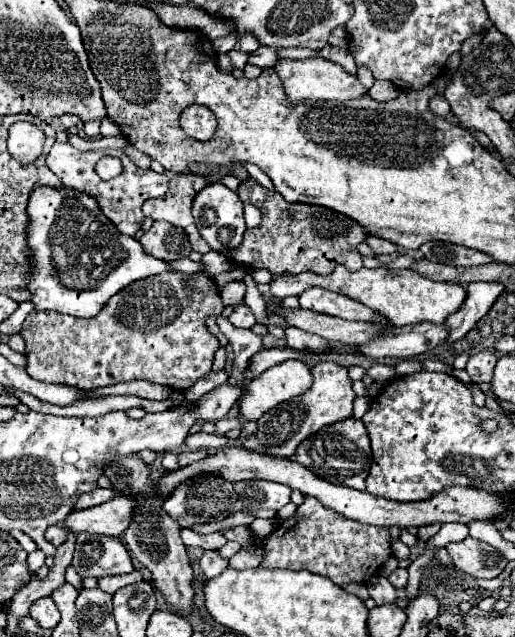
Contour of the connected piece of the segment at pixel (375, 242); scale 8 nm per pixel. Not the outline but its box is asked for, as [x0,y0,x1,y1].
[365,235,397,255]

